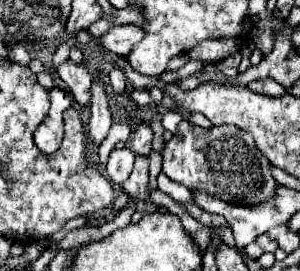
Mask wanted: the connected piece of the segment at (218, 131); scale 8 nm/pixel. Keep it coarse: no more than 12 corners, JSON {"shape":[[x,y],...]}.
{"shape":[[182,123],[162,171],[226,203],[276,199],[272,163],[234,125]]}

